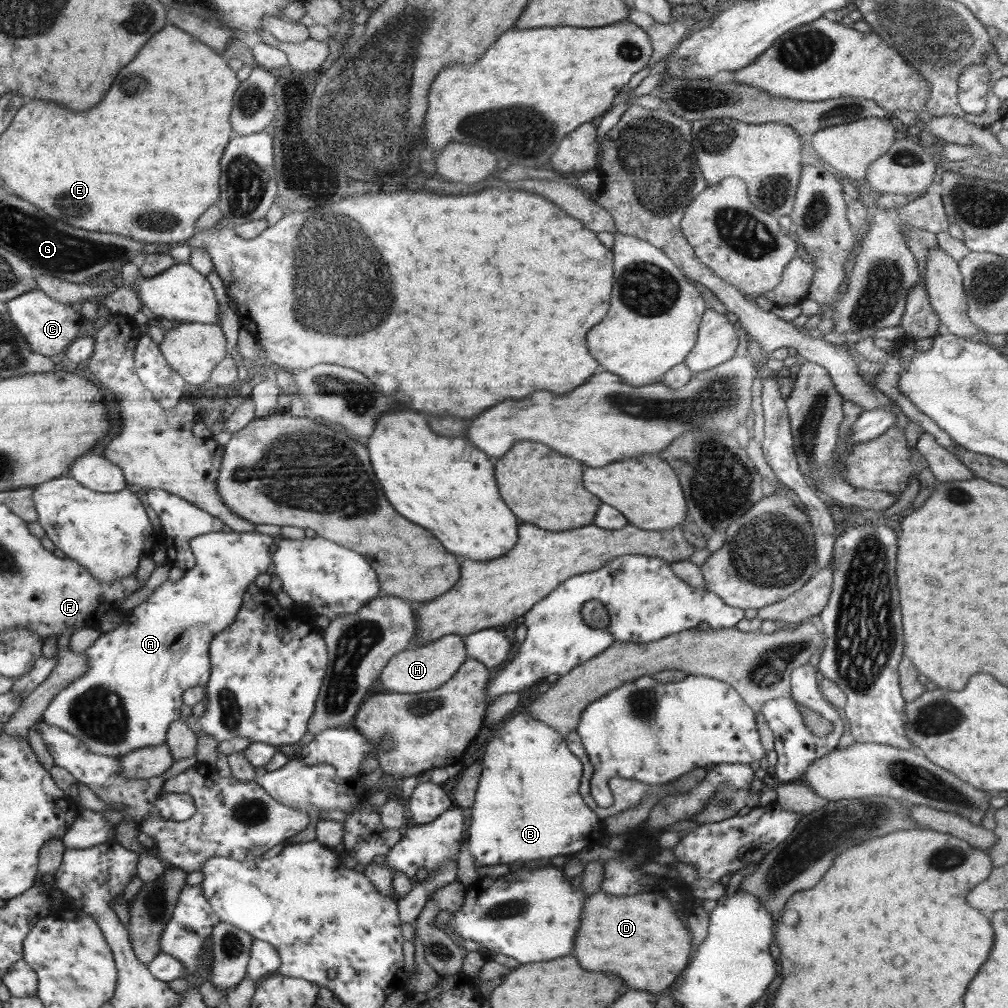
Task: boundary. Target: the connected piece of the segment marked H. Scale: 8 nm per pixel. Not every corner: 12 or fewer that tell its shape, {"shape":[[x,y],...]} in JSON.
{"shape":[[461,635],[395,654],[381,670],[390,693],[428,692],[467,657]]}

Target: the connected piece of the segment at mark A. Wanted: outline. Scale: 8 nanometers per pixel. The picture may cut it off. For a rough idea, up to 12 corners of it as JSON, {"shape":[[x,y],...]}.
{"shape":[[258,532],[192,538],[44,711],[94,754],[166,743],[209,644],[273,562]]}

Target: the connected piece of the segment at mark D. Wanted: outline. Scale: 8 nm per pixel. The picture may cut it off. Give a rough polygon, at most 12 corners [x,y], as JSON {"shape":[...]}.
{"shape":[[587,895],[582,968],[662,994],[692,931],[666,897]]}

